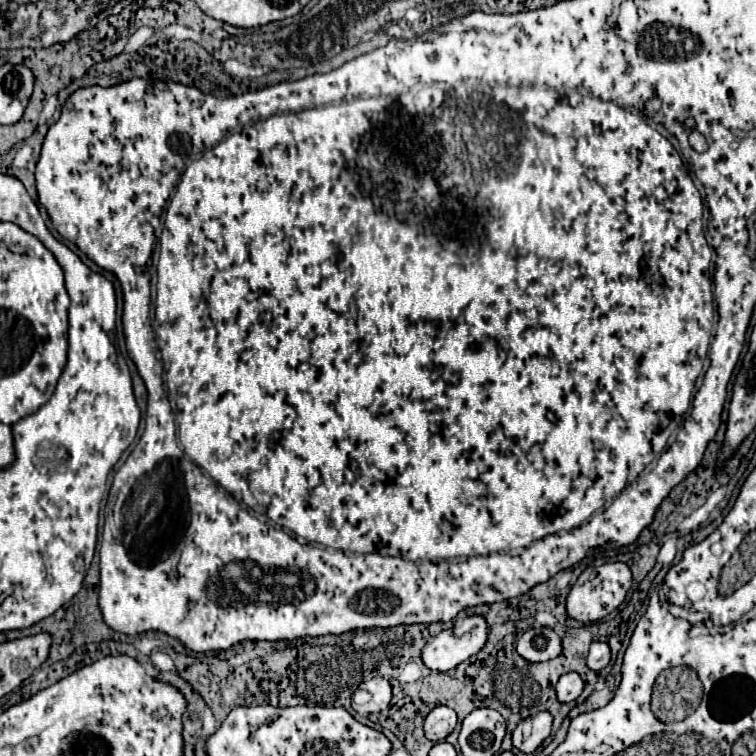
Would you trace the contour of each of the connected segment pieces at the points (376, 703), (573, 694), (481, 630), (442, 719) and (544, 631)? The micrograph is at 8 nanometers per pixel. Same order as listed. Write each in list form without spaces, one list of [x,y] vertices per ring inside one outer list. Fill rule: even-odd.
[[[371,678],[367,682],[361,684],[363,690],[371,692],[371,702],[367,702],[365,706],[355,706],[355,710],[359,714],[371,714],[371,712],[381,712],[389,706],[391,702],[391,686],[385,678]]]
[[[567,672],[557,682],[557,698],[561,702],[573,702],[583,692],[583,680],[577,672]]]
[[[465,616],[453,628],[439,632],[423,648],[423,662],[431,670],[447,672],[463,660],[475,656],[487,642],[487,622],[483,616]]]
[[[435,706],[425,718],[425,736],[431,742],[445,740],[447,734],[457,726],[457,714],[449,706]]]
[[[529,628],[517,640],[517,652],[529,662],[547,662],[561,654],[561,638],[551,628]]]

